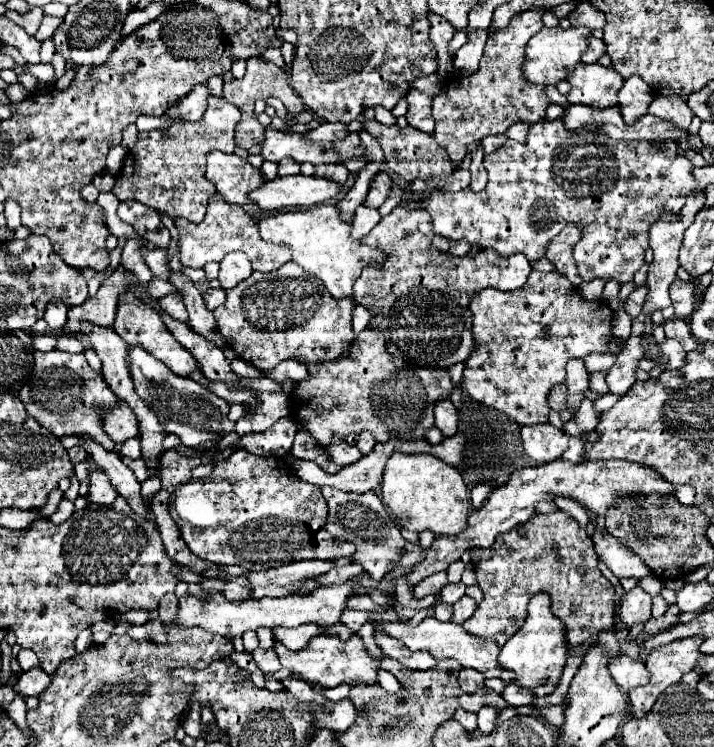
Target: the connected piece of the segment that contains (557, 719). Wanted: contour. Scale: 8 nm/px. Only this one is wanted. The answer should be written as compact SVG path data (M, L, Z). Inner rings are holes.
M564 700L562 704L558 704L558 706L540 708L538 712L540 712L540 716L542 716L550 726L554 726L556 730L560 730L560 728L562 728L562 710L566 710L566 700Z

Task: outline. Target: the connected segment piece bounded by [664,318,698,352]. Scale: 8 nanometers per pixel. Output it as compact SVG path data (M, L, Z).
M672 318L672 320L666 320L664 322L664 332L666 332L666 338L674 338L678 340L686 352L692 352L698 348L698 340L690 334L690 326L686 324L686 320L680 320L680 318Z

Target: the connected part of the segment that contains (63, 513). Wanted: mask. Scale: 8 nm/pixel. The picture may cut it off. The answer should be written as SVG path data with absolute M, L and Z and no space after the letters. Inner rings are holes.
M64 498L62 502L60 502L60 508L58 508L58 512L56 514L52 514L50 516L50 520L54 522L54 524L62 524L62 522L66 522L72 514L74 514L74 502L72 500L68 500L68 498Z

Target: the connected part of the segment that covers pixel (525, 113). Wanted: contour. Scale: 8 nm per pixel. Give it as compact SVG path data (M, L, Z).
M532 8L522 14L516 14L508 28L490 34L482 66L472 76L460 76L448 82L442 92L434 98L432 116L436 120L434 138L444 146L452 158L452 164L458 168L466 156L466 146L478 142L490 134L504 134L512 124L526 122L536 124L544 120L550 100L544 94L544 86L530 84L522 74L522 62L526 60L524 48L528 40L542 30L542 12L544 8Z

